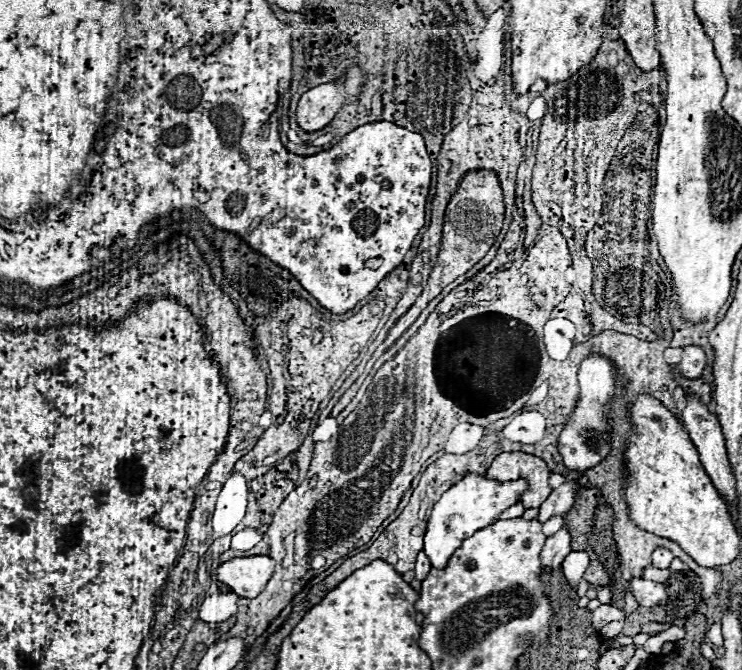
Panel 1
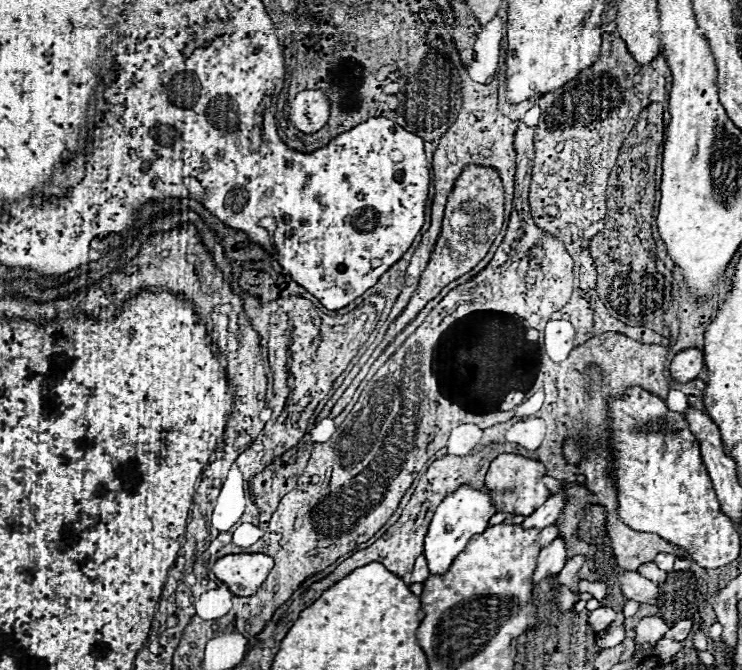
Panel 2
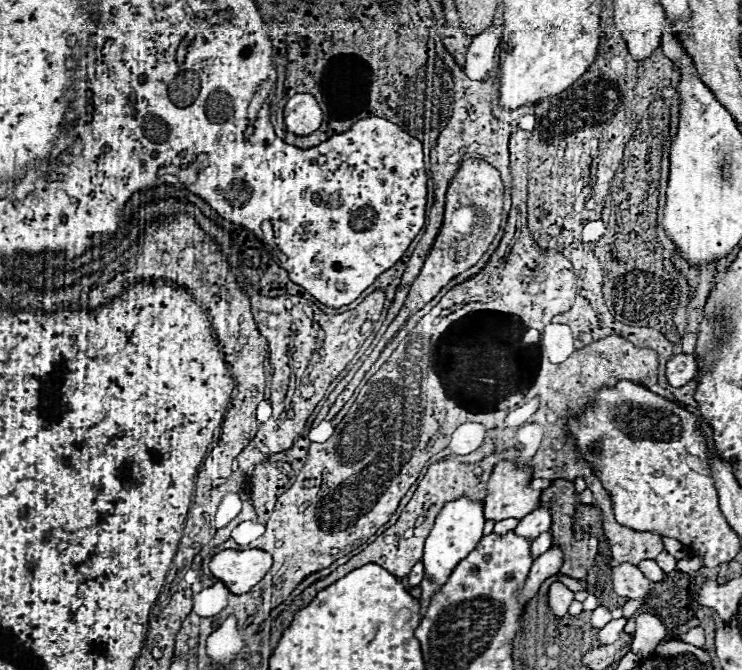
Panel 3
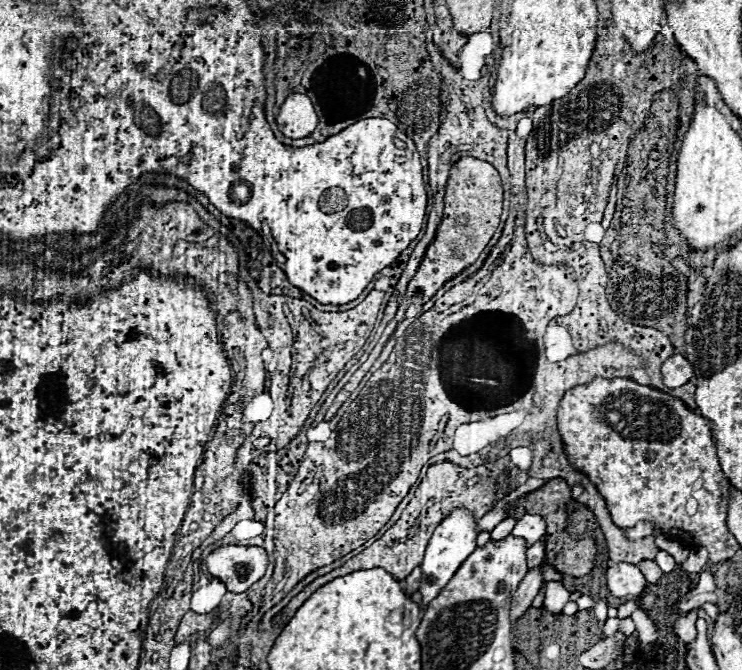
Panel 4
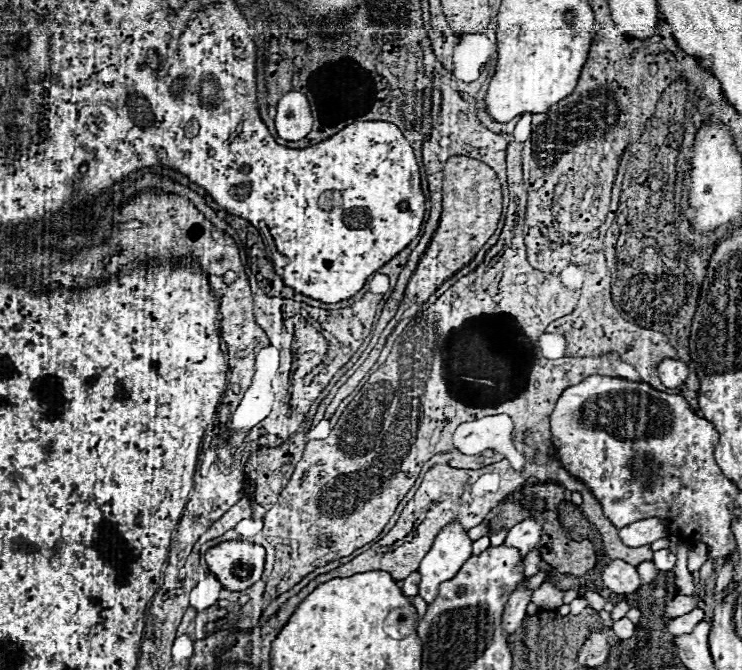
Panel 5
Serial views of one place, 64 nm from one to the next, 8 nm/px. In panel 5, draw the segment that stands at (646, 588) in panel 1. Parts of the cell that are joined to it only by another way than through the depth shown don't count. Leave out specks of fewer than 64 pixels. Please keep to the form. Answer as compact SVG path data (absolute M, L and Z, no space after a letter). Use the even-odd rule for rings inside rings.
M612 560L602 572L602 580L614 594L632 594L642 586L636 568L624 560Z

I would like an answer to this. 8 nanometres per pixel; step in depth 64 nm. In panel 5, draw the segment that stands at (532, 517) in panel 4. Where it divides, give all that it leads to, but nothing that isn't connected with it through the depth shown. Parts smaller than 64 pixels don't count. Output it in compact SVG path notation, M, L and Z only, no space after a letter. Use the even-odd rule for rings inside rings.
M526 518L524 522L518 522L516 526L510 528L504 544L506 546L516 546L522 556L526 556L542 536L542 526L534 518Z

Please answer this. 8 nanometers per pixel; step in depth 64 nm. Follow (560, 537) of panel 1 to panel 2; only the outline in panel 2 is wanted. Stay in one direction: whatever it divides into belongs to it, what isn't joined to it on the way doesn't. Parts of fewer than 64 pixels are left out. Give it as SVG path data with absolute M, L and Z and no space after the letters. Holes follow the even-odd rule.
M554 538L548 546L544 546L540 550L540 556L538 556L538 564L536 564L536 570L534 570L534 584L540 582L542 578L550 576L550 574L558 574L564 564L566 564L566 542L564 538Z

